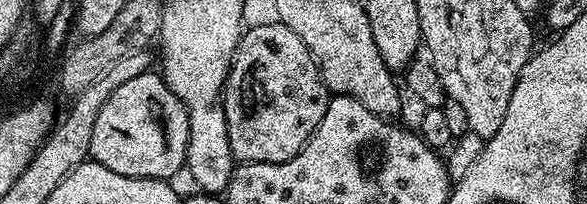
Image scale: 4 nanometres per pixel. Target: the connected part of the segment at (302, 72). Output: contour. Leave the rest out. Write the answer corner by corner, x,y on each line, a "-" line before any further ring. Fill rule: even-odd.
278,20
271,21
264,22
261,26
249,25
245,29
234,54
232,70
228,74
228,83
224,86
224,111
226,112
226,128
230,136
230,148
232,149
233,159
240,164
245,162
285,162
294,156
298,156
298,152
310,140
310,136
318,128
318,124
322,124
328,107
330,91
322,80
320,68
316,65
310,48
306,48
306,44
302,44
302,36
298,36
298,32
286,28

